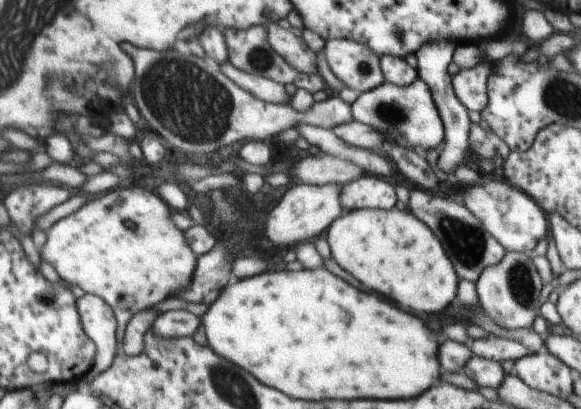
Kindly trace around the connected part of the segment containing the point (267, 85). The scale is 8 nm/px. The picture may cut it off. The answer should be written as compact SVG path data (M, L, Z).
M229 61L217 65L237 86L242 87L249 94L261 99L263 102L270 102L274 105L287 105L291 100L292 89L281 83L247 74L237 70Z

